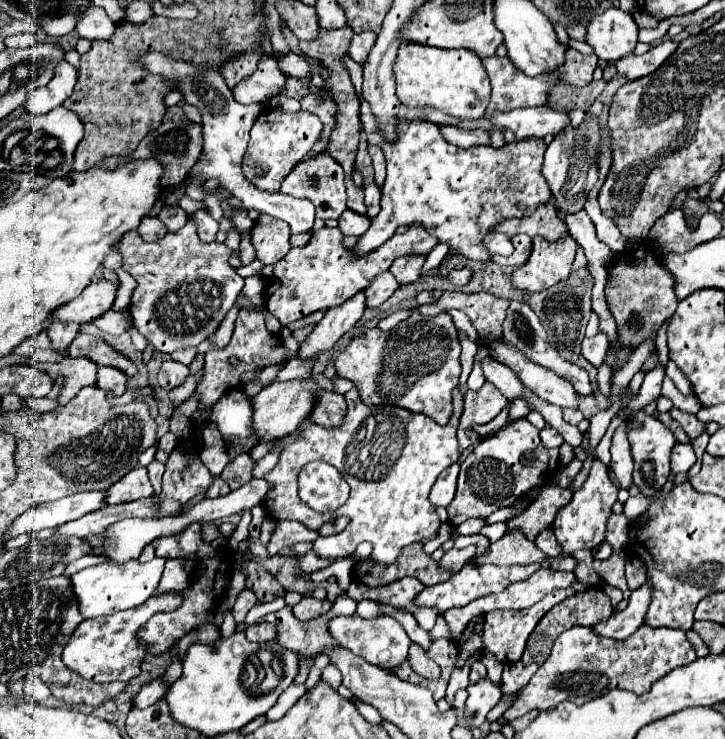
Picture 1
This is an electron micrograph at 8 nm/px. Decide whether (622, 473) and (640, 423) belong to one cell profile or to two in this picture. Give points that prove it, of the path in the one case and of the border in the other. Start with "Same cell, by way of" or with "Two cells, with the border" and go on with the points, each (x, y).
Two cells, with the border (628, 421), (626, 429), (627, 438), (629, 439), (629, 444), (631, 447), (631, 456), (634, 464), (634, 470), (632, 473), (632, 479), (634, 484)

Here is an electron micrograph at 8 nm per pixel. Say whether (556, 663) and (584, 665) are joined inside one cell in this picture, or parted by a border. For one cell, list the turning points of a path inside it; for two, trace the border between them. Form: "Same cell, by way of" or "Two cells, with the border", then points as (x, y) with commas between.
Same cell, by way of (570, 663)

